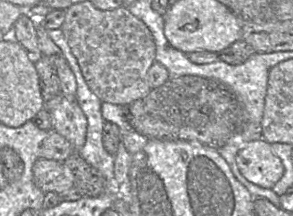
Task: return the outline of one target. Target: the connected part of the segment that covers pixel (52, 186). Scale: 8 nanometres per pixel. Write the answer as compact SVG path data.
M39 158L33 165L33 175L44 193L62 194L74 187L74 177L63 162Z

